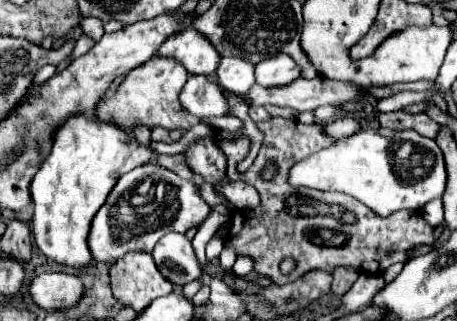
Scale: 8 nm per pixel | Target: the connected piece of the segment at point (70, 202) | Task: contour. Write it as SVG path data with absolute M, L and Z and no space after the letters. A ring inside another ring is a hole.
M75 114L73 118L67 118L67 120L59 126L59 130L55 130L55 132L53 132L51 150L49 150L49 154L43 158L43 162L41 162L41 166L39 166L39 172L35 174L35 178L33 178L33 182L31 182L31 198L33 198L33 204L35 204L33 220L31 220L31 228L33 228L33 238L35 238L37 248L39 248L47 258L51 258L51 260L55 260L55 262L59 262L59 264L67 264L67 266L73 266L73 268L79 268L79 266L89 264L89 262L91 262L91 252L89 252L89 246L87 246L87 236L89 236L91 220L93 220L93 216L97 214L97 210L105 204L105 200L107 200L109 192L111 192L111 190L113 190L113 186L117 184L117 178L119 178L121 174L125 174L125 172L129 172L129 170L137 168L137 166L145 166L145 164L149 164L149 162L157 160L157 158L159 158L159 156L163 156L163 154L179 154L179 152L181 152L181 150L185 150L189 144L193 144L197 138L205 138L205 136L213 136L213 130L211 130L209 126L205 126L205 124L201 124L201 122L199 122L197 126L189 128L181 140L177 140L177 142L173 142L173 144L163 144L163 142L153 142L153 140L151 140L151 142L145 146L145 144L139 144L137 140L133 140L133 138L131 138L131 136L129 136L121 126L117 126L113 120L101 120L97 114L91 114L91 116L87 116L87 114Z

